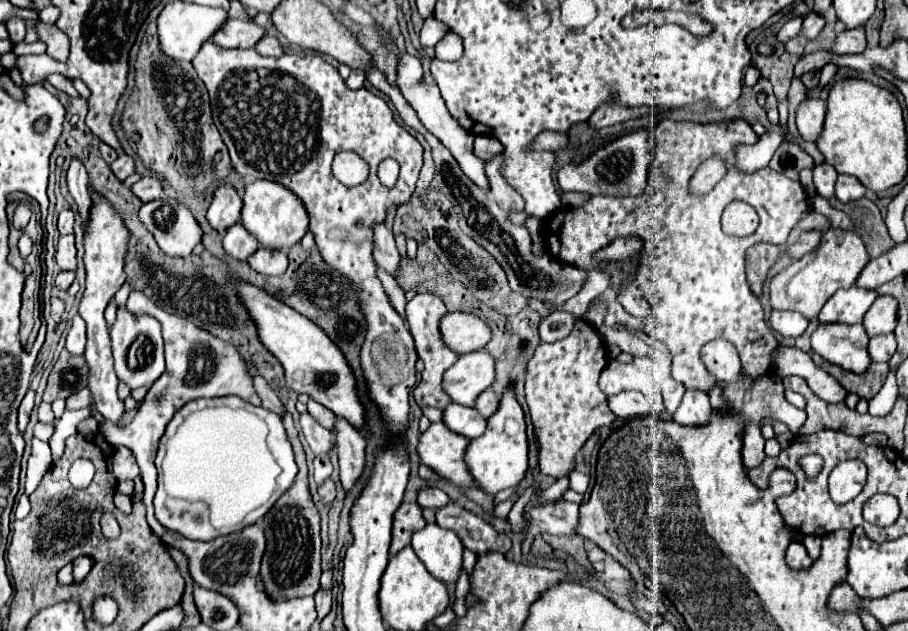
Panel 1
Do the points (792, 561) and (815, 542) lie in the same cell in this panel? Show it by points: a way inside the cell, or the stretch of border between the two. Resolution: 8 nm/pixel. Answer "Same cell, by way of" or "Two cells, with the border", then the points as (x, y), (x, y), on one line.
Two cells, with the border (800, 539), (803, 542), (803, 545), (805, 545), (805, 547), (807, 548), (809, 555), (814, 560)

